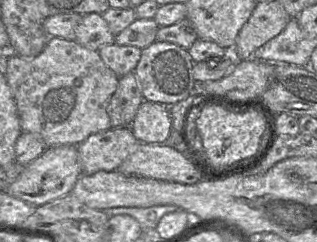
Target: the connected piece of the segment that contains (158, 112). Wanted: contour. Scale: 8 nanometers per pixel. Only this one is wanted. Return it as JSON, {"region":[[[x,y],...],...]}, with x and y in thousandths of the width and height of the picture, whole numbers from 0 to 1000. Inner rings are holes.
{"region":[[[454,413],[410,517],[435,587],[514,595],[543,541],[533,442]]]}

